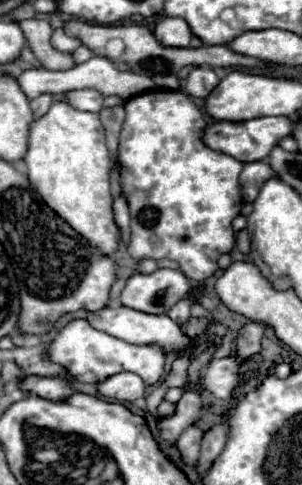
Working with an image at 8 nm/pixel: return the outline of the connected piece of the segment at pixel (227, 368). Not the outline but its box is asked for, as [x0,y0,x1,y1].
[200,357,256,399]

